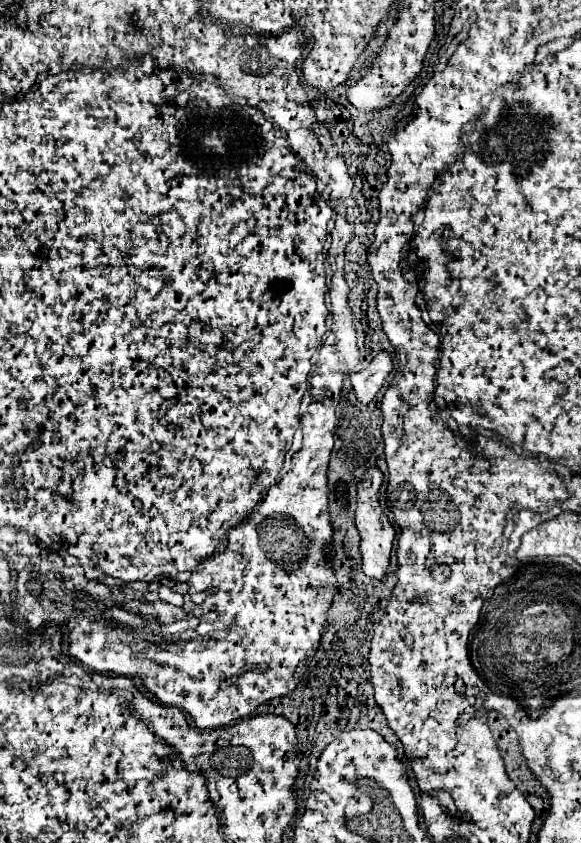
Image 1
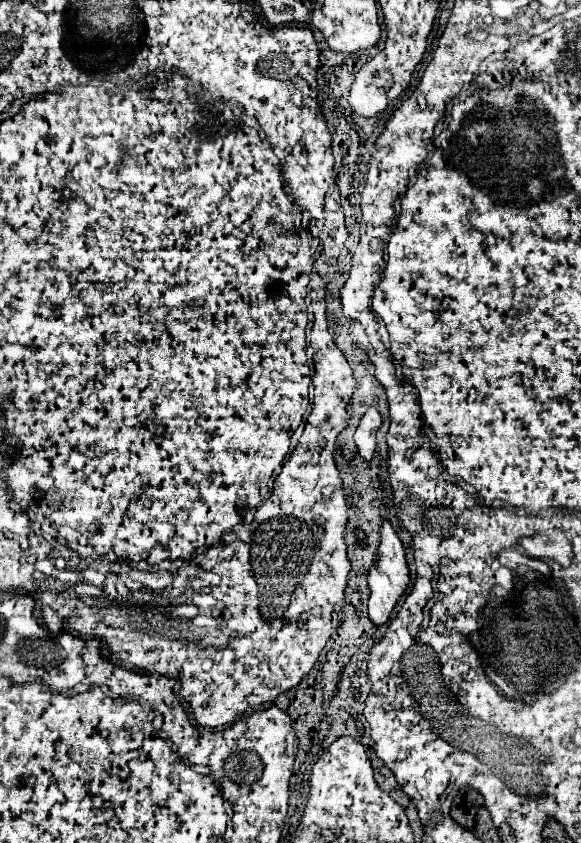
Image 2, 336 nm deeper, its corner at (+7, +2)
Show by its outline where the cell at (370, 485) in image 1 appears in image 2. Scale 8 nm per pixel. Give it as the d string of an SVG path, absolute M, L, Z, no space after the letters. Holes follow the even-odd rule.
M383 520L383 524L381 524L381 542L379 542L377 554L379 554L379 558L375 562L375 568L369 570L369 588L371 588L369 618L375 624L385 624L389 620L395 604L399 602L399 598L403 596L403 592L409 584L409 568L407 568L407 562L405 562L403 544L401 544L397 532L391 528L389 520Z

